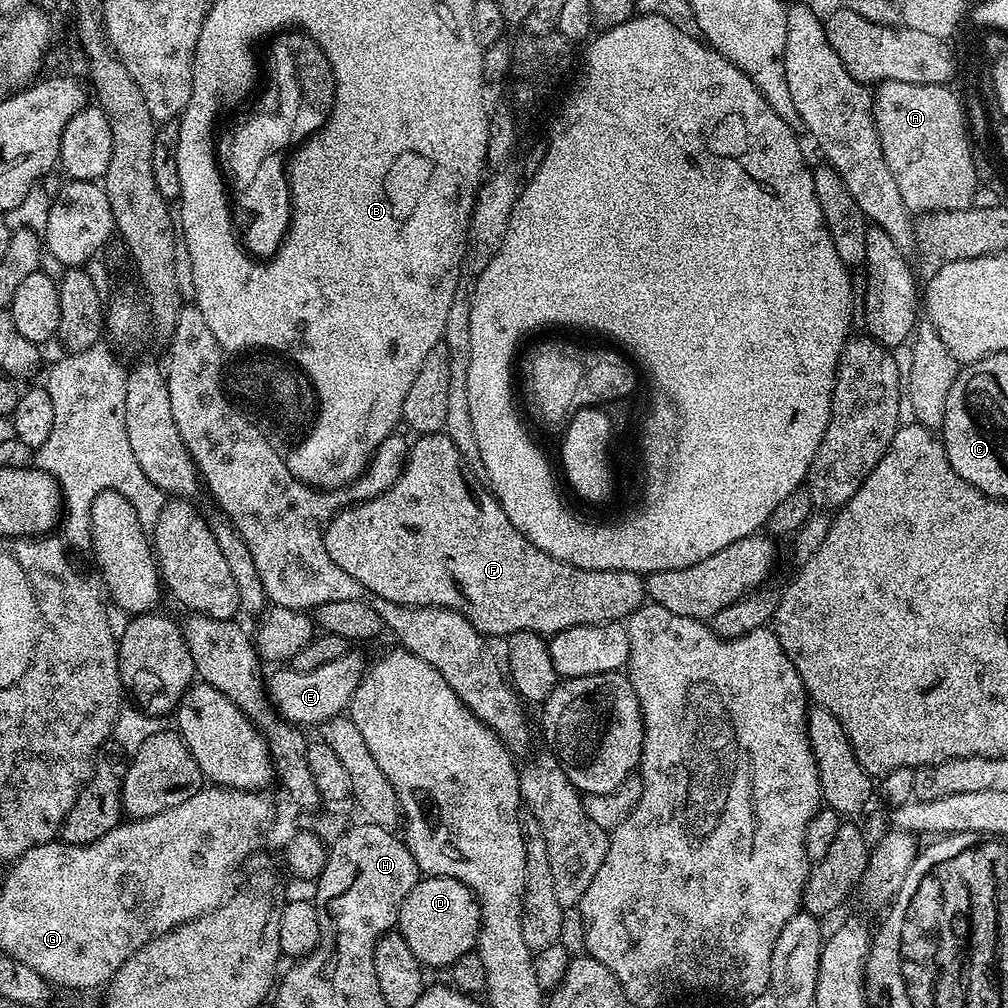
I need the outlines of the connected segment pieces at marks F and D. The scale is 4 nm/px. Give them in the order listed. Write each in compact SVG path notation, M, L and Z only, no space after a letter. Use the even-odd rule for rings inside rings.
M435 432L429 436L420 436L411 441L408 450L408 459L401 470L401 476L381 496L370 501L362 501L351 507L341 508L333 515L324 529L324 545L326 554L334 558L337 566L342 566L350 578L354 578L362 585L365 593L371 594L375 599L388 599L396 604L406 607L448 608L450 611L460 612L480 631L481 636L493 638L501 636L507 638L515 632L538 632L541 634L555 634L567 628L577 628L583 624L611 624L613 622L627 621L632 613L643 608L646 603L646 580L639 572L615 572L614 570L586 570L573 564L563 564L558 558L538 550L525 536L515 528L502 506L496 501L491 491L475 492L473 481L466 471L463 457L460 456L457 446L444 432Z
M424 876L400 903L398 930L421 965L447 969L462 954L475 949L480 936L480 902L467 886L454 878Z

